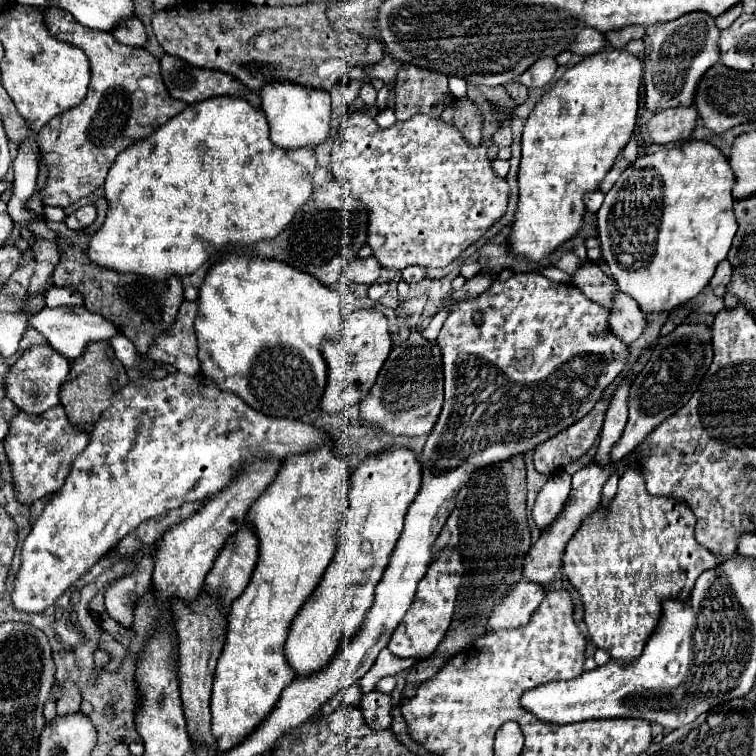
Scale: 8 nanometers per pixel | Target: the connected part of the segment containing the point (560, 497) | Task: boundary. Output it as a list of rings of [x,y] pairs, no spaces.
[[[558,471],[546,481],[532,509],[532,519],[540,531],[544,531],[552,523],[552,519],[560,513],[564,501],[568,499],[568,493],[570,493],[570,475],[566,471]]]

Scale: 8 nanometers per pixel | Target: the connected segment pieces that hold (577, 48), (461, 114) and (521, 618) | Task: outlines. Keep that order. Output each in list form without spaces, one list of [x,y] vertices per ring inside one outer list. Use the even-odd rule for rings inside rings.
[[[582,29],[576,37],[576,41],[570,45],[570,51],[578,53],[578,55],[594,55],[594,53],[600,53],[604,47],[606,47],[606,41],[600,31]]]
[[[468,97],[454,99],[454,109],[446,109],[442,113],[442,121],[456,125],[472,145],[480,145],[484,117]]]
[[[516,581],[506,597],[494,607],[486,631],[500,631],[500,629],[516,629],[520,625],[526,625],[530,621],[530,615],[536,611],[540,601],[544,599],[546,589],[540,589],[540,585],[532,581]]]

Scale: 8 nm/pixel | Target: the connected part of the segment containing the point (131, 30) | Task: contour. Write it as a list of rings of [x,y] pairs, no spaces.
[[[132,17],[132,21],[124,21],[124,25],[116,25],[116,29],[112,29],[112,35],[116,37],[116,41],[130,47],[144,47],[146,43],[146,31],[138,17]]]

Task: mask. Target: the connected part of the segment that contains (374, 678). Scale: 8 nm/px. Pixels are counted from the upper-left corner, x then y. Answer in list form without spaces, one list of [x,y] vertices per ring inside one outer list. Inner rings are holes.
[[[384,649],[384,651],[378,655],[376,663],[370,667],[370,671],[358,681],[358,685],[360,685],[362,693],[372,691],[374,685],[376,685],[382,677],[396,675],[396,673],[400,673],[400,671],[412,667],[414,663],[416,663],[416,659],[412,659],[412,657],[408,657],[408,659],[400,659],[400,657],[394,657],[388,649]]]

